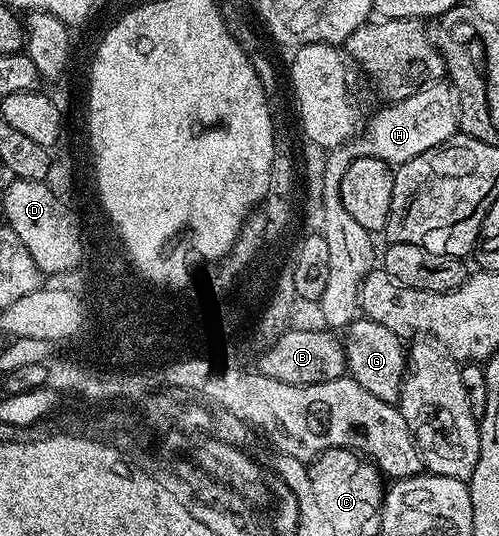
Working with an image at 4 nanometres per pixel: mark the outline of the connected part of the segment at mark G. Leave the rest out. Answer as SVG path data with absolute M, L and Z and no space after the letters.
M360 316L349 323L343 335L344 355L348 361L347 373L366 392L378 396L378 400L396 404L400 400L400 386L404 383L404 375L408 369L408 350L405 339L400 338L390 328L382 328L374 320Z

